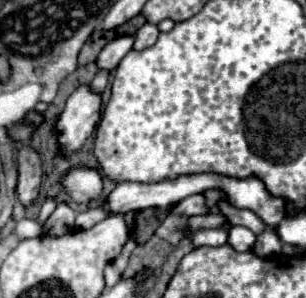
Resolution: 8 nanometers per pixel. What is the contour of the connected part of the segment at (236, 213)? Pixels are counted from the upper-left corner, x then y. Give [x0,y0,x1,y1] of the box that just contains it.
[217,200,263,234]

